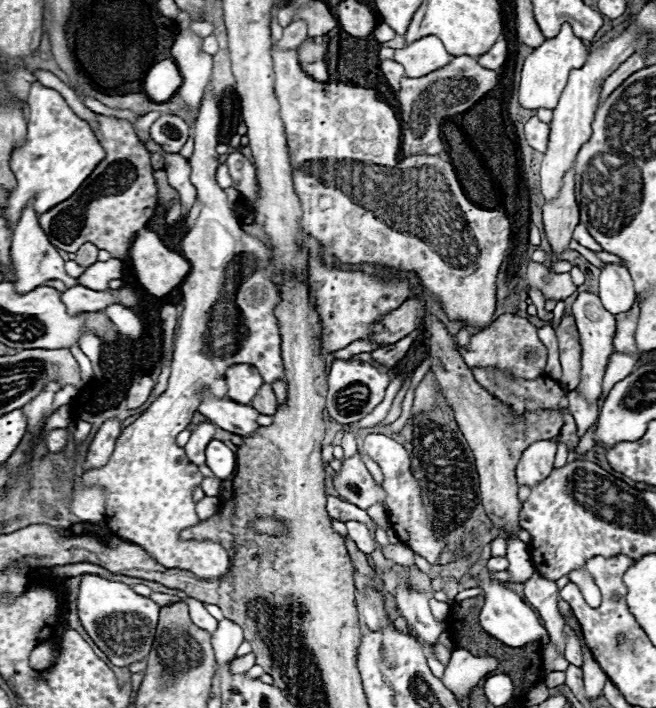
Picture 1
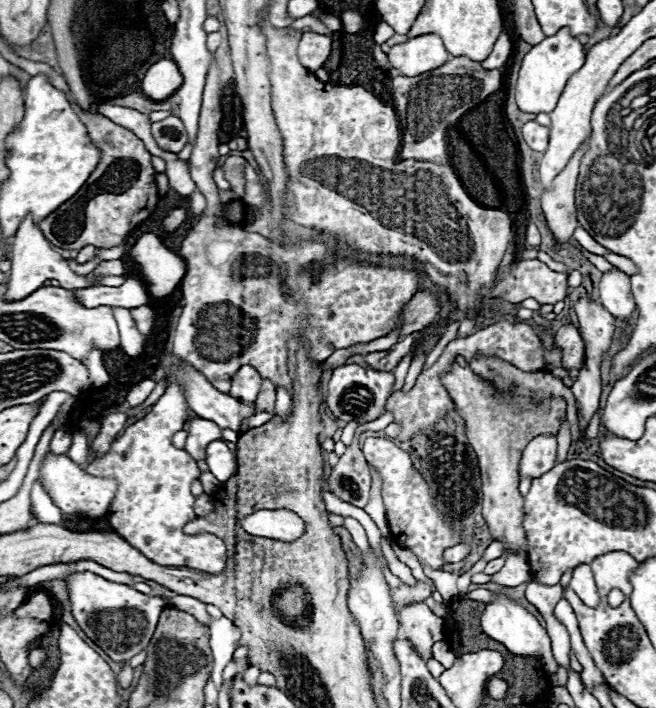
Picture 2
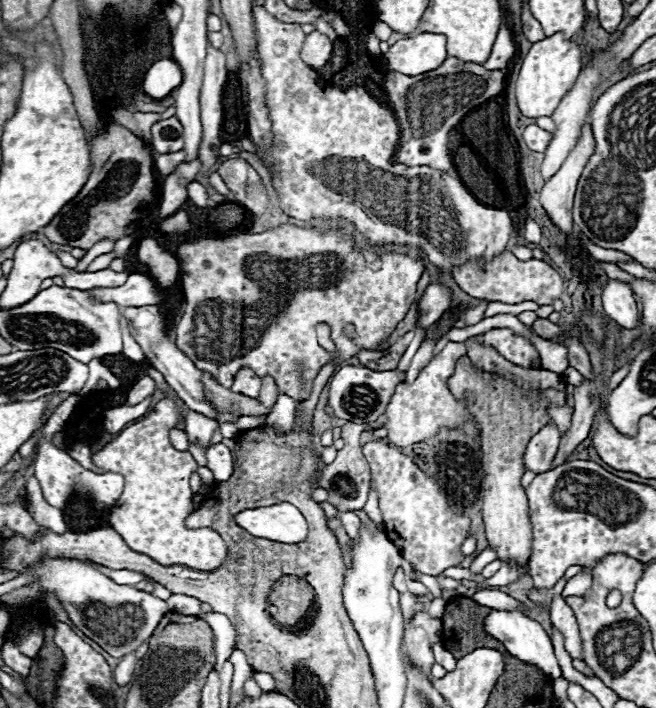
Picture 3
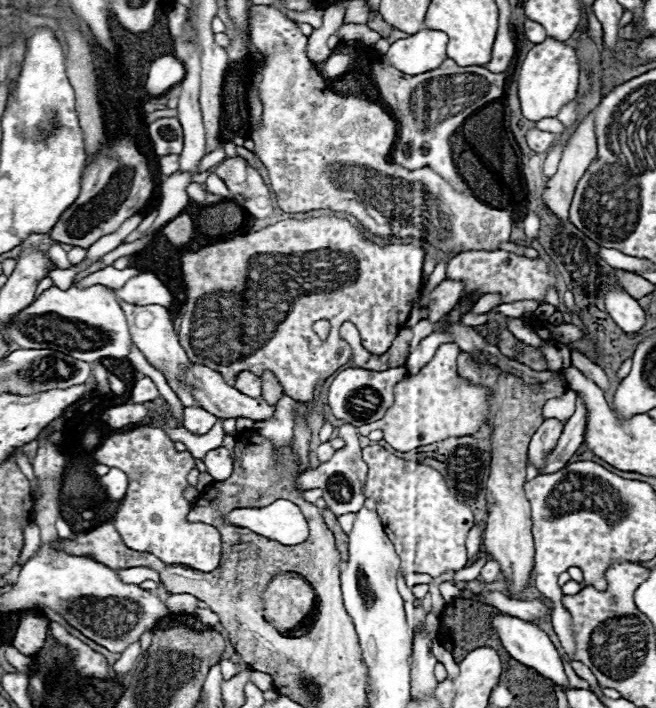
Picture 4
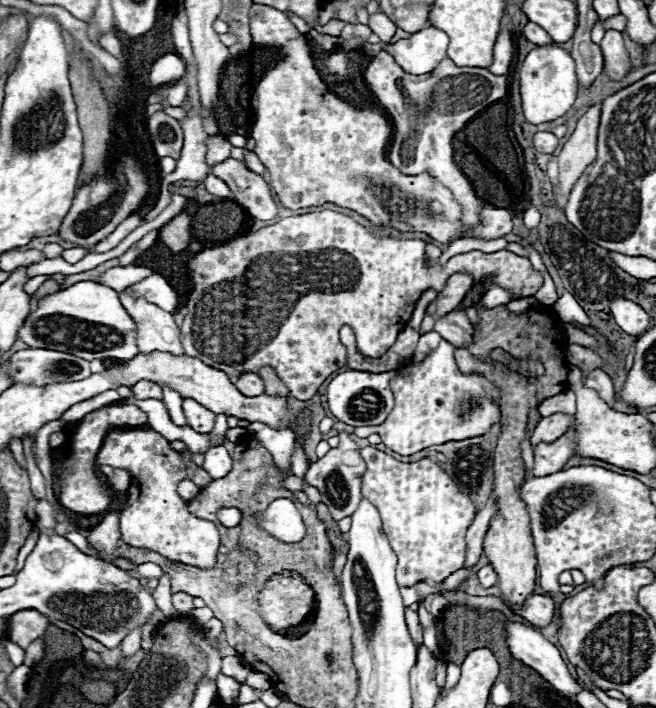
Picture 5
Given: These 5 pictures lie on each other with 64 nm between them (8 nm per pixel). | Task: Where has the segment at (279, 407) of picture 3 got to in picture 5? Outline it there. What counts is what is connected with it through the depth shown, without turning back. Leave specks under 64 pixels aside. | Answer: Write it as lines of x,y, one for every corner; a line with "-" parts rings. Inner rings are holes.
252,422
248,426
248,432
252,436
256,436
268,448
268,452
272,452
274,464
278,468
284,468
284,470
290,468
290,456
292,456
292,448
294,448
294,442
296,442
292,426
288,426
288,428
272,428
268,424

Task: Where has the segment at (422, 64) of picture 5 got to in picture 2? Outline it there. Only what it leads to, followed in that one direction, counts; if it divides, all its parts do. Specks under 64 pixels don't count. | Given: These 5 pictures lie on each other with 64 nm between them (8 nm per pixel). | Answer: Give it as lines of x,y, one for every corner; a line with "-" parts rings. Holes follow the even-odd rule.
424,34
410,38
404,44
392,46
388,58
394,68
400,68
402,74
420,76
446,64
450,54
446,52
440,36

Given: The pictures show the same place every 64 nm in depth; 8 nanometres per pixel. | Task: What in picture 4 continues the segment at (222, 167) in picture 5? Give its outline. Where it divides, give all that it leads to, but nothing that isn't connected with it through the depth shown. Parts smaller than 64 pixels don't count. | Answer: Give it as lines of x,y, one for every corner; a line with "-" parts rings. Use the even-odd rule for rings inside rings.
228,158
218,168
216,174
226,182
232,192
232,200
246,208
254,218
266,218
272,212
270,192
258,174
244,158

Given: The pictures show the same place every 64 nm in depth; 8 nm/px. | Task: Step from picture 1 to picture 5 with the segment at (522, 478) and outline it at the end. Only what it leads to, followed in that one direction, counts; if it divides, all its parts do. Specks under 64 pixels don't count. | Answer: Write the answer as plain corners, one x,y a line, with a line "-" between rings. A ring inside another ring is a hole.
552,414
548,418
542,418
538,422
538,426
534,428
532,436
530,436
530,444
532,448
536,448
540,442
546,442
546,444
552,444
554,440
558,440
566,430
568,430
568,424
570,424
570,416
568,414

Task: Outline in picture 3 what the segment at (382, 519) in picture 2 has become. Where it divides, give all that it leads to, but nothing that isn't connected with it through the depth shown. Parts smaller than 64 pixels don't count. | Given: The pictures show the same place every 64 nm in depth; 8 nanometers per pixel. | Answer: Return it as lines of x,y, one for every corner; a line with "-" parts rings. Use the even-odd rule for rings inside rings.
372,488
370,490
370,496
368,496
368,502
366,502
366,506
364,506
364,510
366,510
366,514
380,526
380,530
384,530
384,522
382,522
382,512
380,512
380,506
378,506
378,494
376,494
376,490

